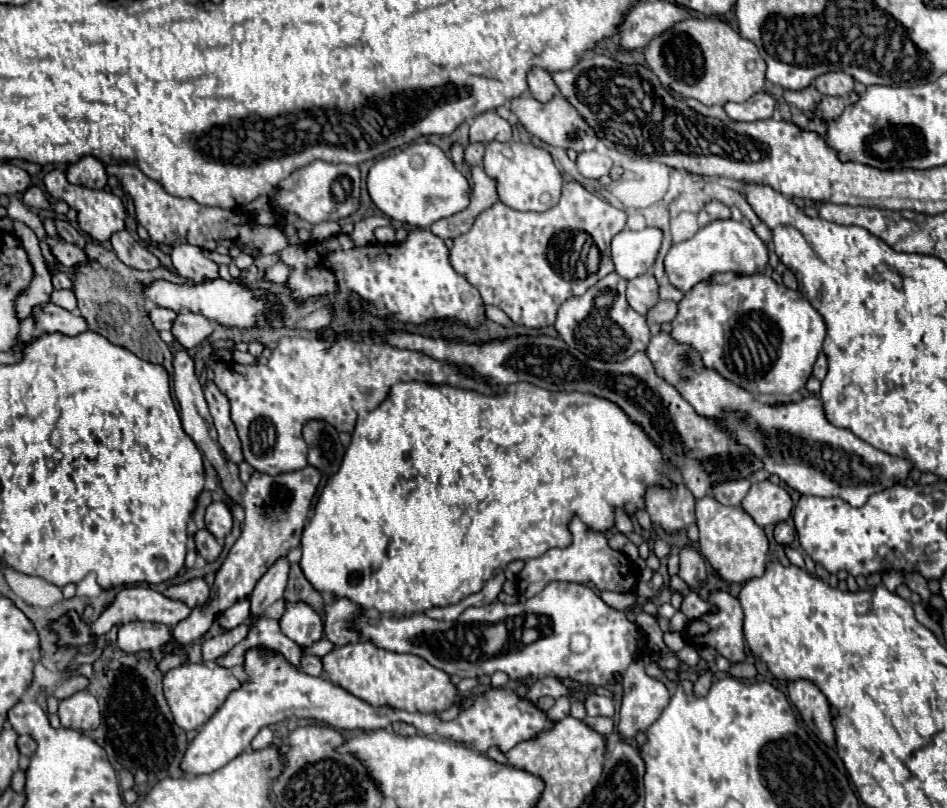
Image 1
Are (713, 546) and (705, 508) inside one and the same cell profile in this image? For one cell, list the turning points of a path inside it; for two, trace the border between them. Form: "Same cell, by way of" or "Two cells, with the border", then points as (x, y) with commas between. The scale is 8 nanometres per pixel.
Same cell, by way of (705, 542)

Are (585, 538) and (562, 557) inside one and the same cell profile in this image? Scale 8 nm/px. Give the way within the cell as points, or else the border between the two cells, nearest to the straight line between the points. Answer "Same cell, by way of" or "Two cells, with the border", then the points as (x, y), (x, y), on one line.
Same cell, by way of (581, 557)

